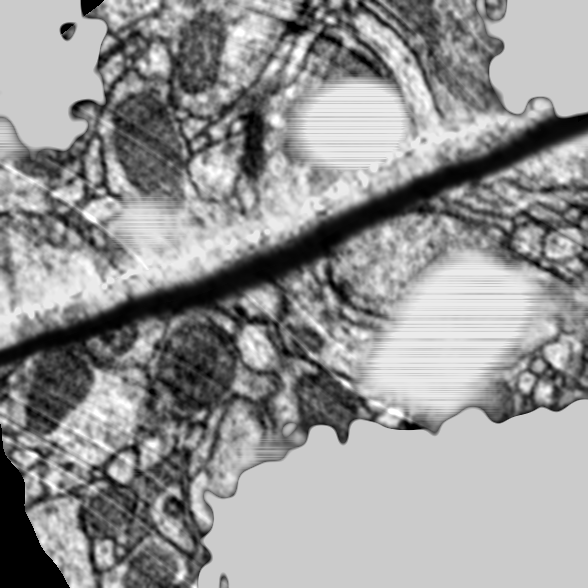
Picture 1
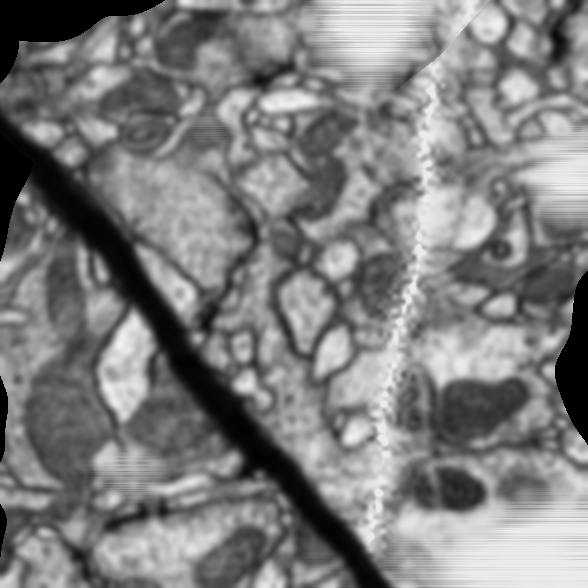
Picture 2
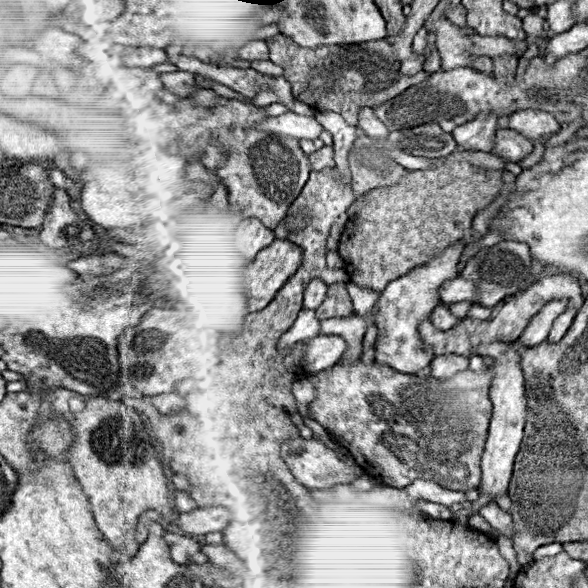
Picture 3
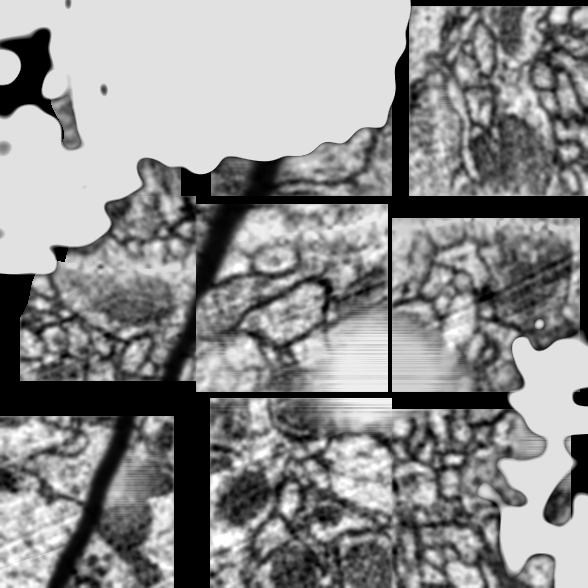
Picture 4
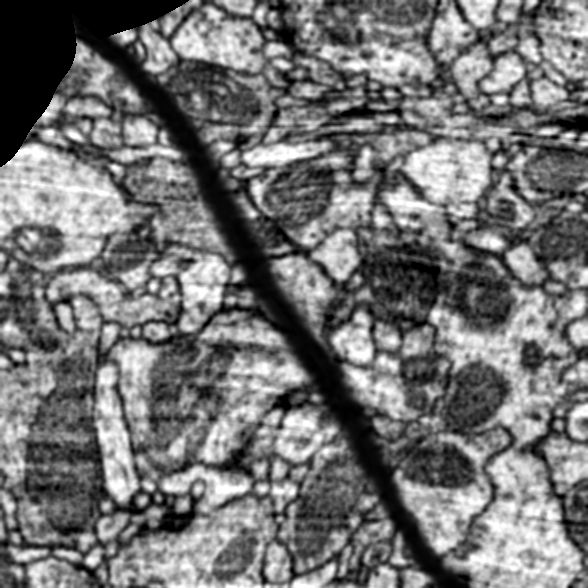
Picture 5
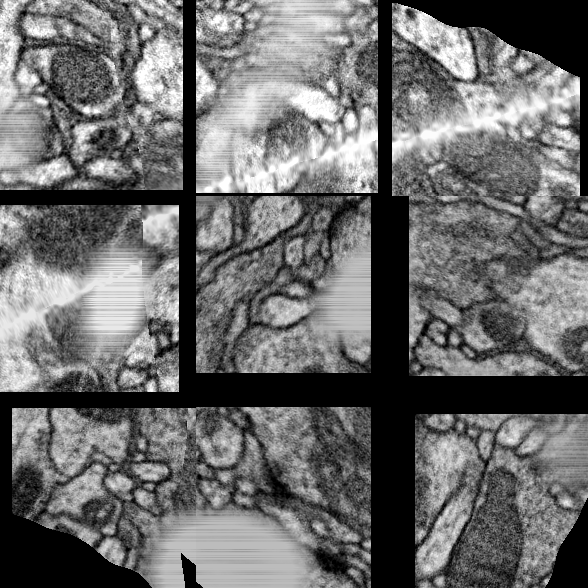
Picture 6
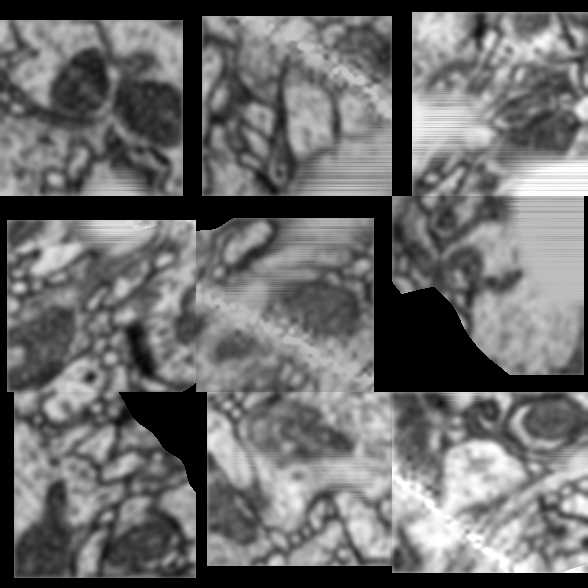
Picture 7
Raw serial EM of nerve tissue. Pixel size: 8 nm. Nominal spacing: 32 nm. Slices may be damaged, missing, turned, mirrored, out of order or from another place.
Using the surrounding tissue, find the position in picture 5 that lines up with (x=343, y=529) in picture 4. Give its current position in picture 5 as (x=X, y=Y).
(x=519, y=196)

